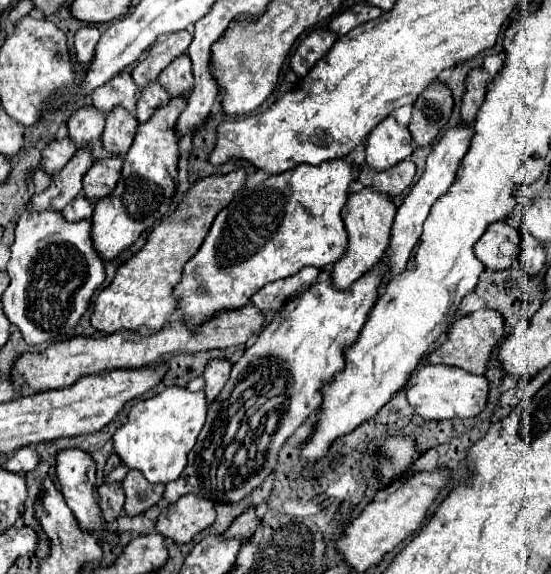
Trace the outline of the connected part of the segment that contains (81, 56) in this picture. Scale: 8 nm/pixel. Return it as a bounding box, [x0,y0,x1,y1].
[75,27,101,63]

